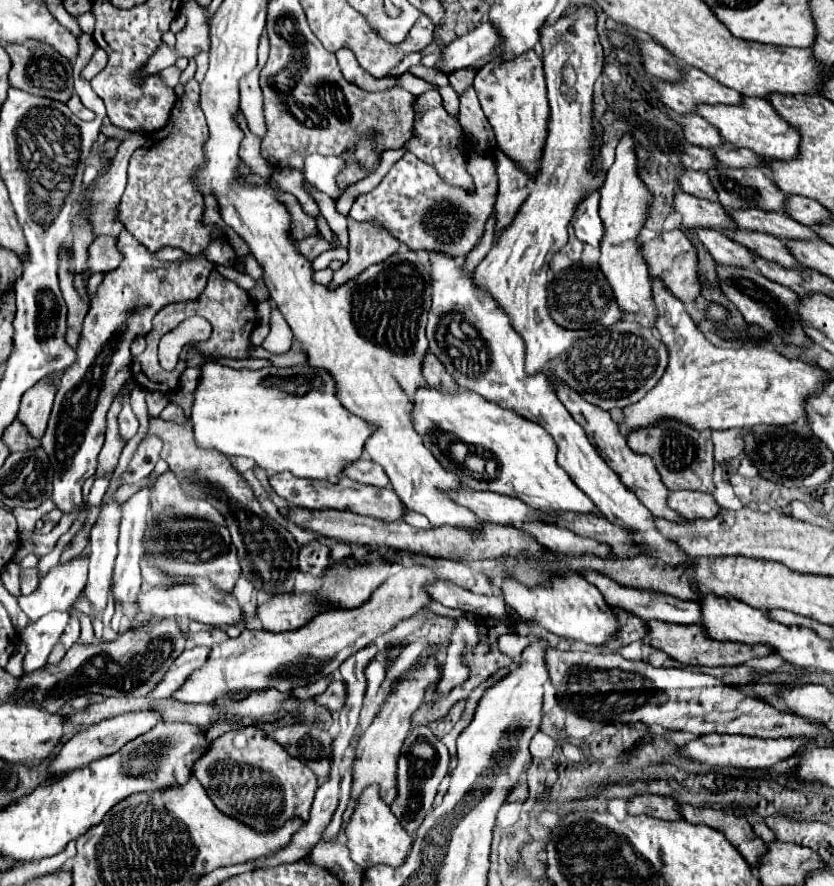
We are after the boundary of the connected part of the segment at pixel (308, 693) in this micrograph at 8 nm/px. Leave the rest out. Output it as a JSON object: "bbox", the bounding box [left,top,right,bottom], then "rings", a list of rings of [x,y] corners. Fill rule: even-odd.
{"bbox":[293,676,333,698],"rings":[[[327,676],[327,678],[325,678],[327,684],[319,684],[319,682],[315,682],[315,684],[311,684],[311,686],[293,688],[293,694],[297,694],[297,698],[313,698],[313,696],[319,696],[323,690],[327,690],[327,686],[329,686],[331,680],[333,680],[333,678]]]}

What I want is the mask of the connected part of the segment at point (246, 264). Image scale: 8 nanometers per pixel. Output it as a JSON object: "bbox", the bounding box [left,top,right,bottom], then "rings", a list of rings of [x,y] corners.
{"bbox":[243,254,261,280],"rings":[[[251,254],[243,256],[243,272],[249,274],[253,280],[261,278],[261,270],[257,270],[257,260]]]}

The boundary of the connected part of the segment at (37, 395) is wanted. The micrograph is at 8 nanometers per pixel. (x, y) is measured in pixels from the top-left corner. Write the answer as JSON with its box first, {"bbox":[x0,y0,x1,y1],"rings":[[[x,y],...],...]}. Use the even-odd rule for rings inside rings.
{"bbox":[15,380,57,440],"rings":[[[43,380],[43,382],[35,384],[31,390],[27,390],[21,398],[21,406],[19,406],[15,420],[19,420],[29,430],[29,434],[37,440],[41,440],[45,434],[55,390],[57,390],[55,386],[51,386]]]}

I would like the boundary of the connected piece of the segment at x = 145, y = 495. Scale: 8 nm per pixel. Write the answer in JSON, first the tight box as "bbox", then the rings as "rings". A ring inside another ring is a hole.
{"bbox":[113,488,149,628],"rings":[[[139,488],[127,502],[121,504],[121,524],[119,524],[119,554],[115,560],[115,574],[113,574],[113,598],[123,604],[123,614],[125,614],[125,628],[131,628],[135,616],[137,616],[137,594],[143,584],[141,572],[139,572],[139,560],[143,556],[145,548],[145,536],[147,536],[147,510],[149,510],[149,488]]]}

